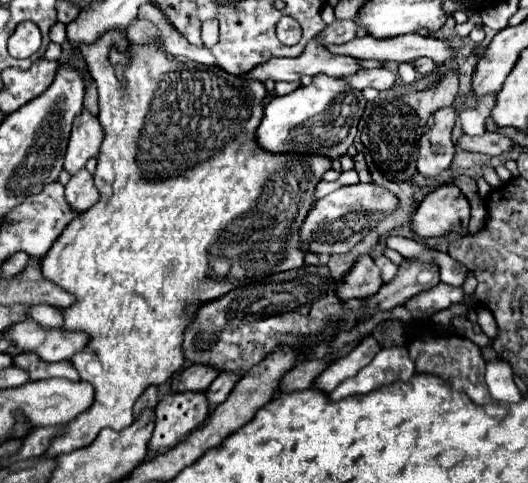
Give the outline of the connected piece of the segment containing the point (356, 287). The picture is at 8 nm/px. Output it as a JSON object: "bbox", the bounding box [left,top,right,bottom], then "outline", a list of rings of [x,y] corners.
{"bbox":[337,256,383,300],"outline":[[[359,256],[353,270],[345,276],[343,284],[337,286],[337,296],[341,300],[349,298],[369,298],[377,294],[377,290],[383,286],[381,272],[375,266],[371,256]]]}

